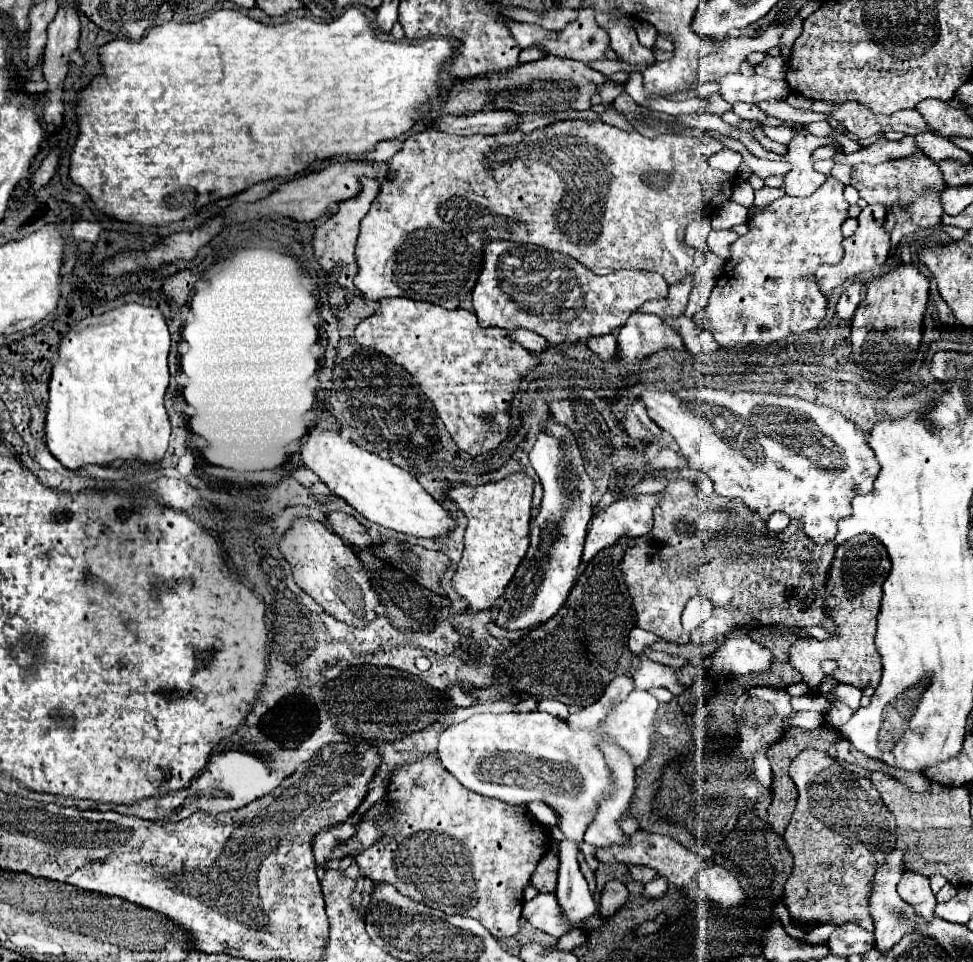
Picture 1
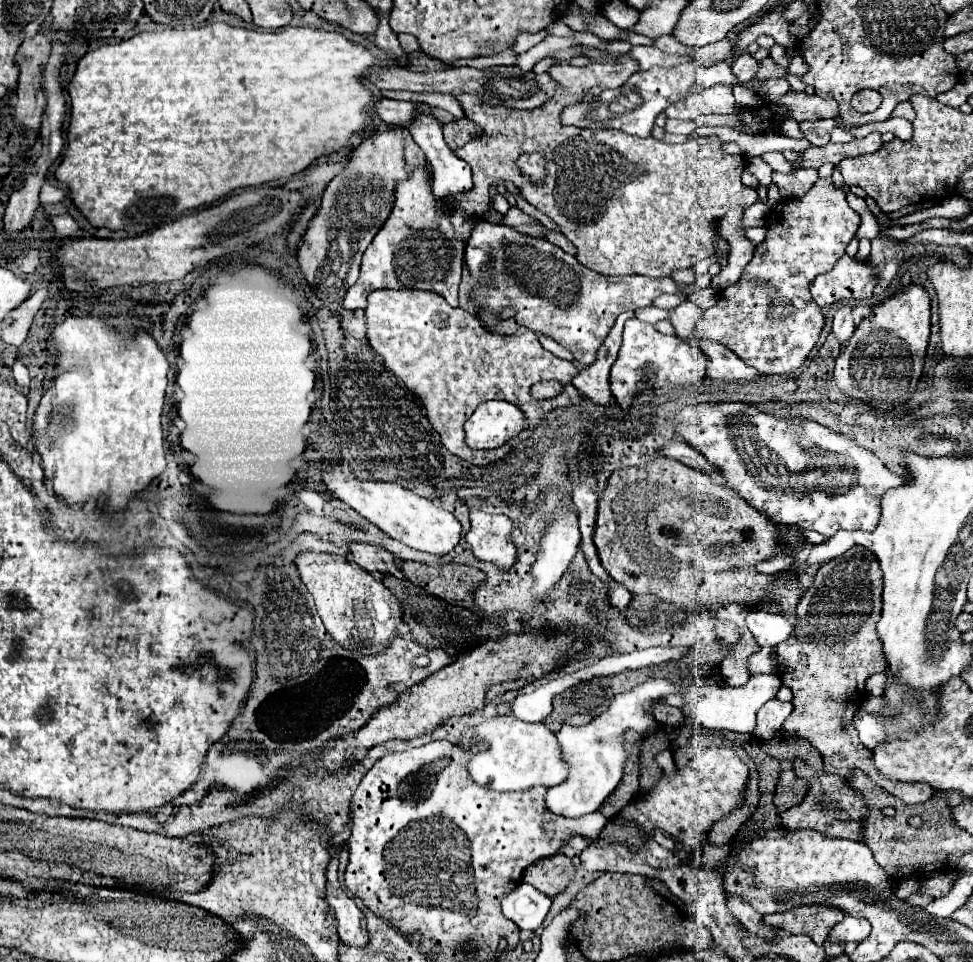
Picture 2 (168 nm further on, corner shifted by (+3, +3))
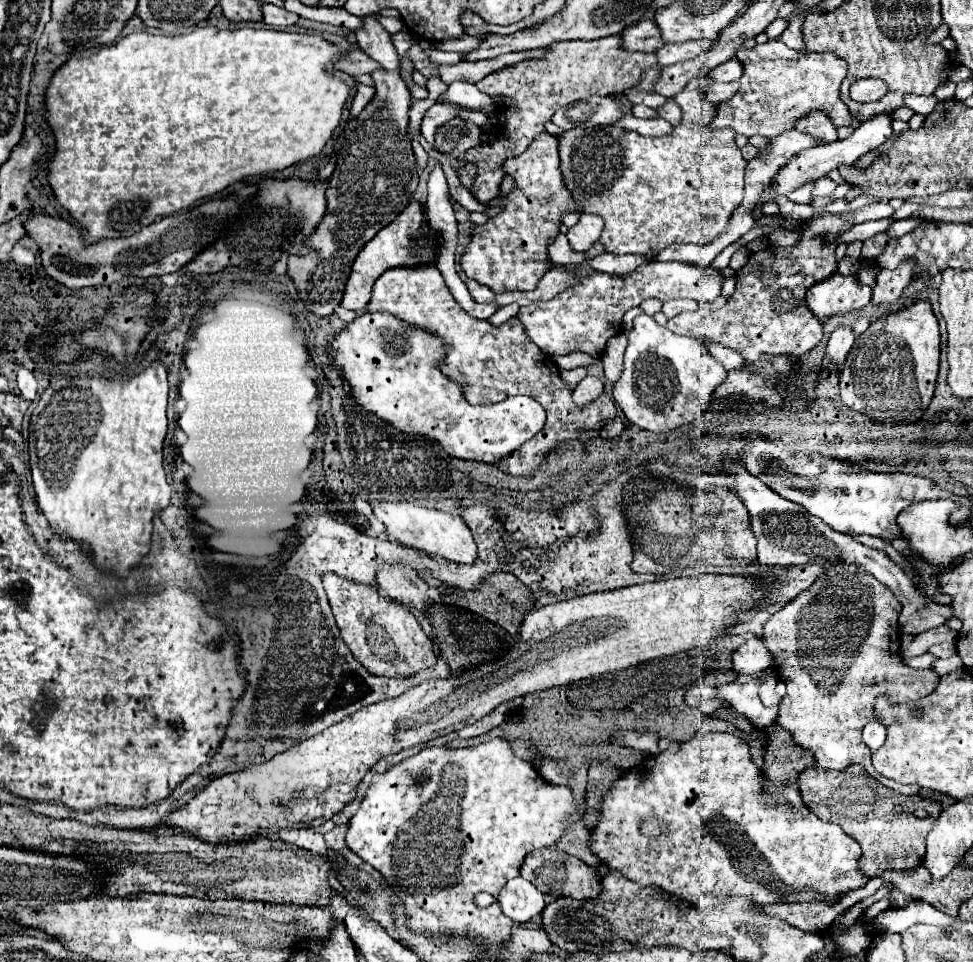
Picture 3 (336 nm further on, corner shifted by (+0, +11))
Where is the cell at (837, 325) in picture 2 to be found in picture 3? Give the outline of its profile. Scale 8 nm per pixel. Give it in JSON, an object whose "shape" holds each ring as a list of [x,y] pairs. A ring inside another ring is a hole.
{"shape":[[[839,326],[835,328],[835,332],[831,334],[829,338],[829,344],[827,344],[827,350],[825,350],[825,358],[827,362],[831,362],[837,370],[841,370],[851,346],[853,346],[853,332],[851,328],[847,326]]]}

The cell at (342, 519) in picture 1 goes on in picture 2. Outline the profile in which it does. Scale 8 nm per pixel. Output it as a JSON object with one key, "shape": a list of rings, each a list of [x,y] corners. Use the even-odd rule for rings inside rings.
{"shape":[[[350,542],[350,550],[354,554],[354,562],[368,570],[370,574],[394,574],[396,558],[382,546],[372,546],[368,542]]]}

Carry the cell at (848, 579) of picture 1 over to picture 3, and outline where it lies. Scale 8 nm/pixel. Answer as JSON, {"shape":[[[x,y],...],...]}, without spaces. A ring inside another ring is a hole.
{"shape":[[[837,562],[831,568],[825,568],[821,578],[817,578],[809,590],[801,592],[793,602],[765,622],[763,642],[771,654],[777,676],[787,684],[787,696],[779,704],[777,724],[791,732],[797,746],[813,752],[815,766],[845,770],[851,764],[861,764],[871,778],[899,794],[909,796],[917,794],[919,788],[905,786],[877,774],[871,764],[871,750],[861,738],[865,724],[875,720],[873,706],[877,696],[889,698],[891,704],[905,704],[929,696],[939,684],[939,674],[935,670],[915,670],[903,664],[899,654],[899,612],[899,600],[887,586],[875,580],[875,576],[867,574],[859,566]]]}

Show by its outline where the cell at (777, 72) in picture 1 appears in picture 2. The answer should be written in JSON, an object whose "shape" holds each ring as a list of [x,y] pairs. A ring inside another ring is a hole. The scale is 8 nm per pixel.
{"shape":[[[742,54],[734,64],[732,64],[732,72],[734,76],[738,76],[740,84],[746,84],[748,80],[754,78],[754,74],[758,72],[760,62],[756,62],[750,54]]]}

